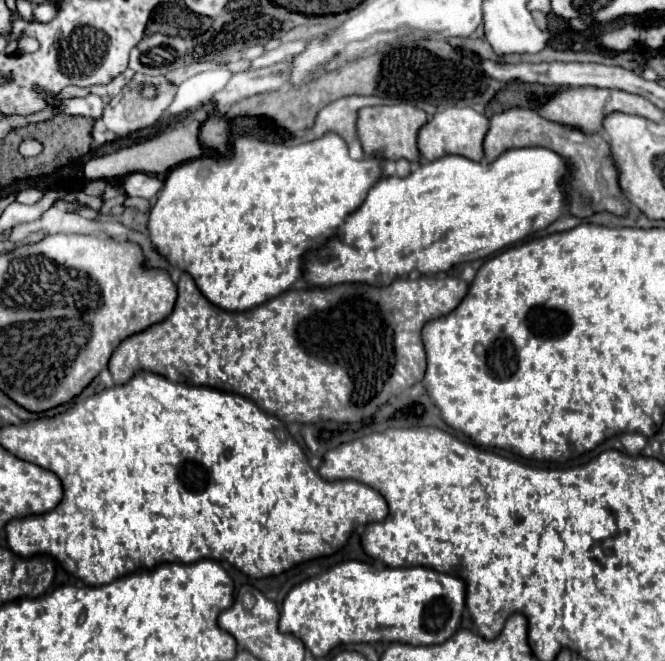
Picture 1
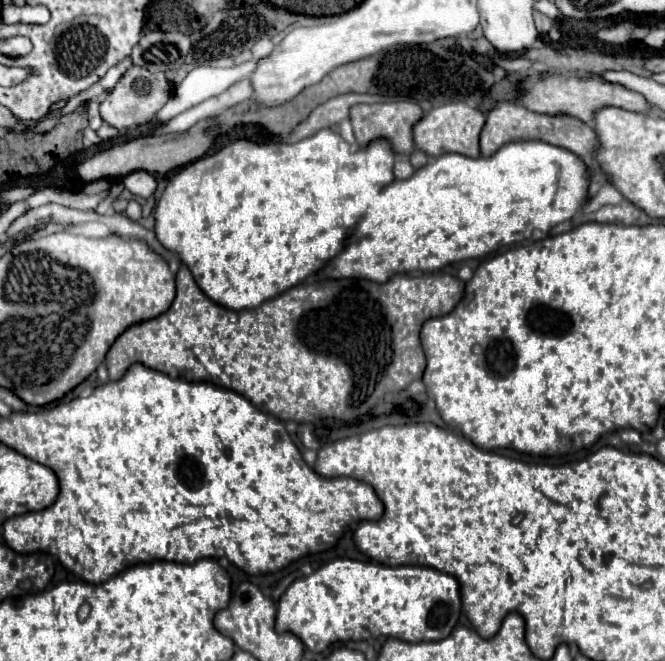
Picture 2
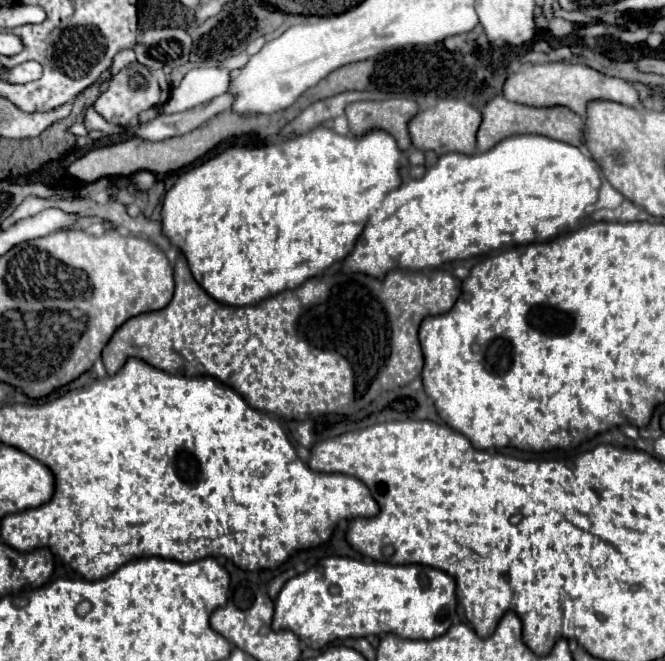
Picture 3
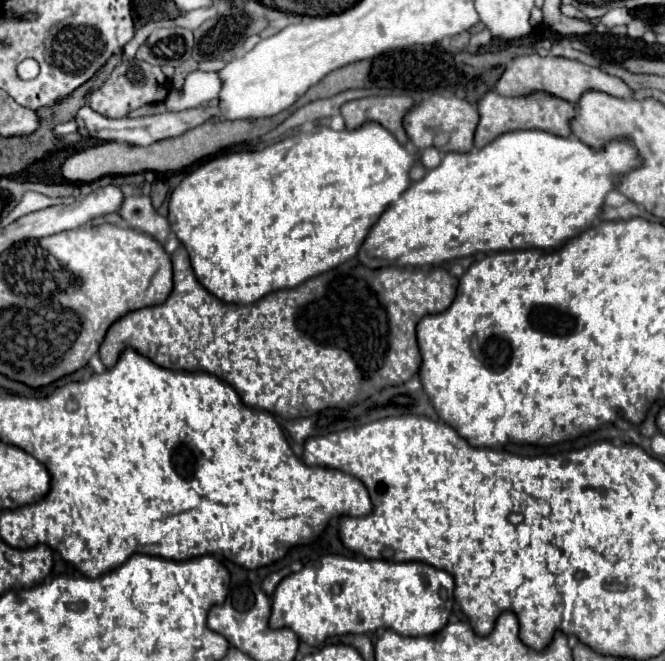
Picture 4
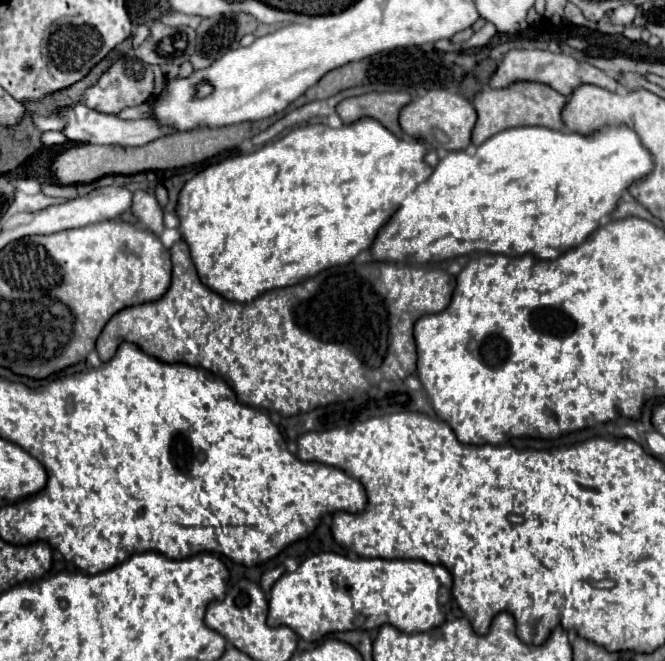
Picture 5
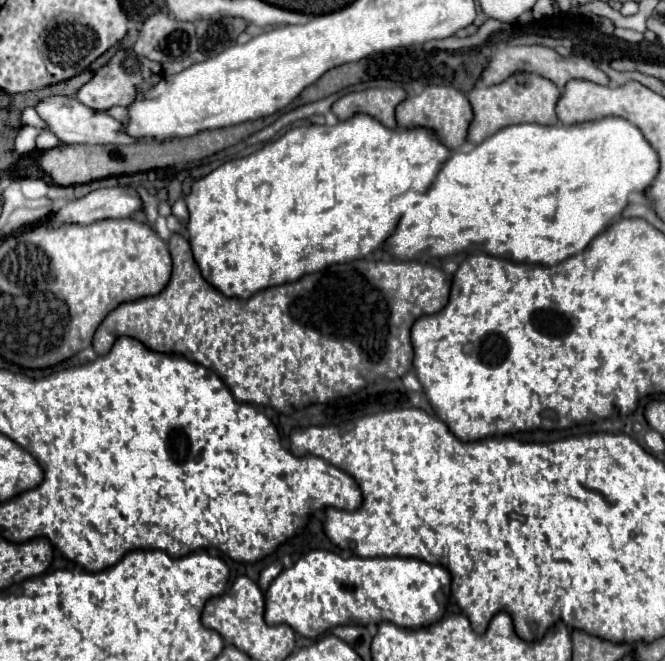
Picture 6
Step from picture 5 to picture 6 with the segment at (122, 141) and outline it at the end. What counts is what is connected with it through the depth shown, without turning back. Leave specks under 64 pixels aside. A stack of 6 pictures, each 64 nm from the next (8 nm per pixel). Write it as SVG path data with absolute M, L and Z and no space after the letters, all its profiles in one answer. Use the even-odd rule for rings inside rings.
M54 96L36 106L40 118L48 124L48 130L52 130L62 142L66 144L136 144L140 140L132 140L132 136L124 136L120 132L120 122L104 112L96 112L84 104L80 104L76 98L66 96Z

